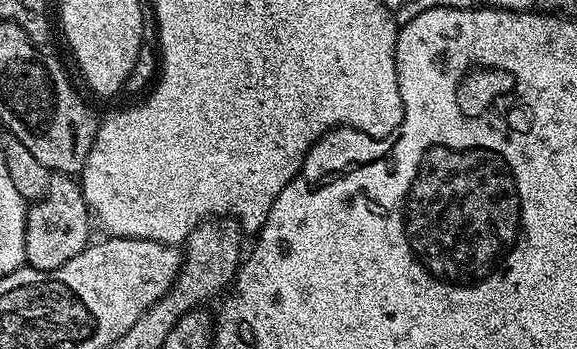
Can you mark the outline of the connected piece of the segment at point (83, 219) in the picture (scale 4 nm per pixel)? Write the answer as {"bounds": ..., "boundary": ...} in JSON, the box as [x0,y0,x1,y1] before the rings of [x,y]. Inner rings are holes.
{"bounds":[26,174,92,272],"boundary":[[[70,174],[51,175],[45,195],[33,201],[26,210],[26,264],[41,272],[51,272],[64,266],[64,262],[72,262],[72,258],[76,258],[76,254],[83,252],[91,243],[90,224],[92,213],[82,197],[81,183]]]}

